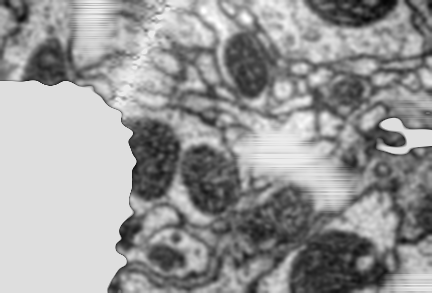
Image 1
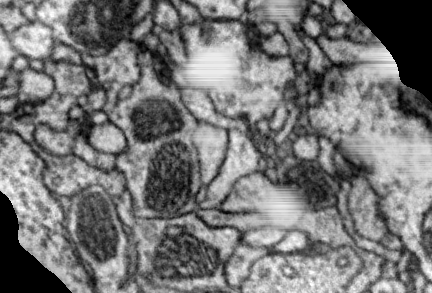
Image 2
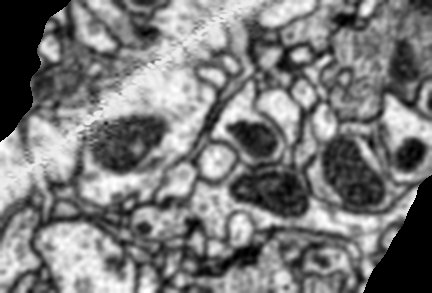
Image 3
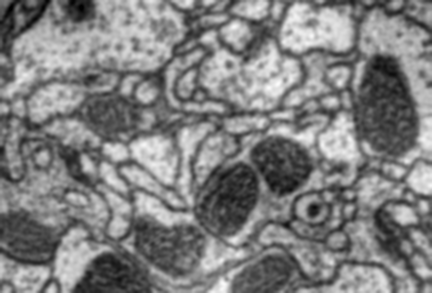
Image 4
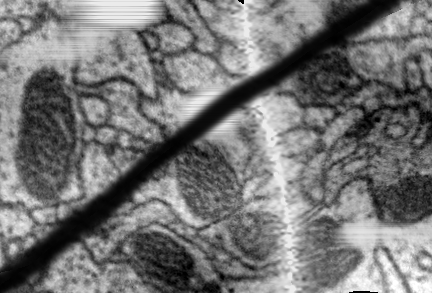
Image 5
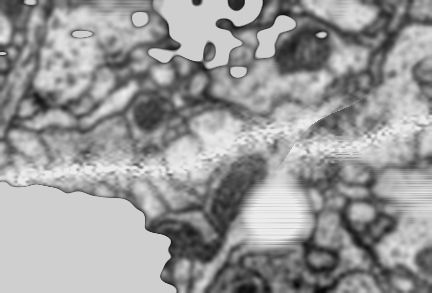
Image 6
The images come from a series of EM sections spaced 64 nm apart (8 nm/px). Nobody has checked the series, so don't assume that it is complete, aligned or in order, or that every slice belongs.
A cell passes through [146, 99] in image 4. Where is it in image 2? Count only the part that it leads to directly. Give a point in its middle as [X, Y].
[307, 148]

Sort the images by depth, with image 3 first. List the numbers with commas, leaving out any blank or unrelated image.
3, 6, 2, 4, 5, 1

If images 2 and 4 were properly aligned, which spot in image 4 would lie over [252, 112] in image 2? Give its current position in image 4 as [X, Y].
[208, 97]

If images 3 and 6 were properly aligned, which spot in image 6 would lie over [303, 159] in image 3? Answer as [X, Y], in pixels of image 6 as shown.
[194, 208]

